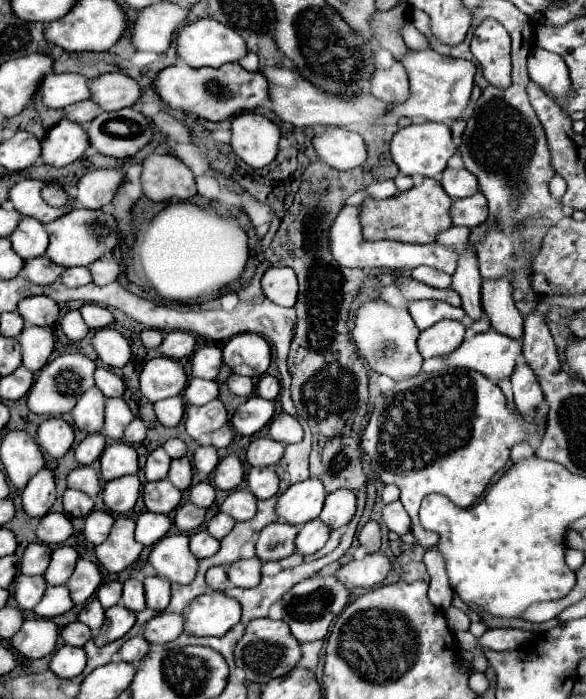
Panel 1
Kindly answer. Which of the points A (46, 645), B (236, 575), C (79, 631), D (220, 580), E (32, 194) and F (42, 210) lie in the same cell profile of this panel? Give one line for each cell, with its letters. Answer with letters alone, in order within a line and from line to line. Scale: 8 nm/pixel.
A
B
C
D
E F

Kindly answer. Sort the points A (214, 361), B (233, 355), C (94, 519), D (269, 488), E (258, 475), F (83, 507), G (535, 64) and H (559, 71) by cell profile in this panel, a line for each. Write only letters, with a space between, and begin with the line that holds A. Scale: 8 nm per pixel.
A
B
C
D E
F
G H

